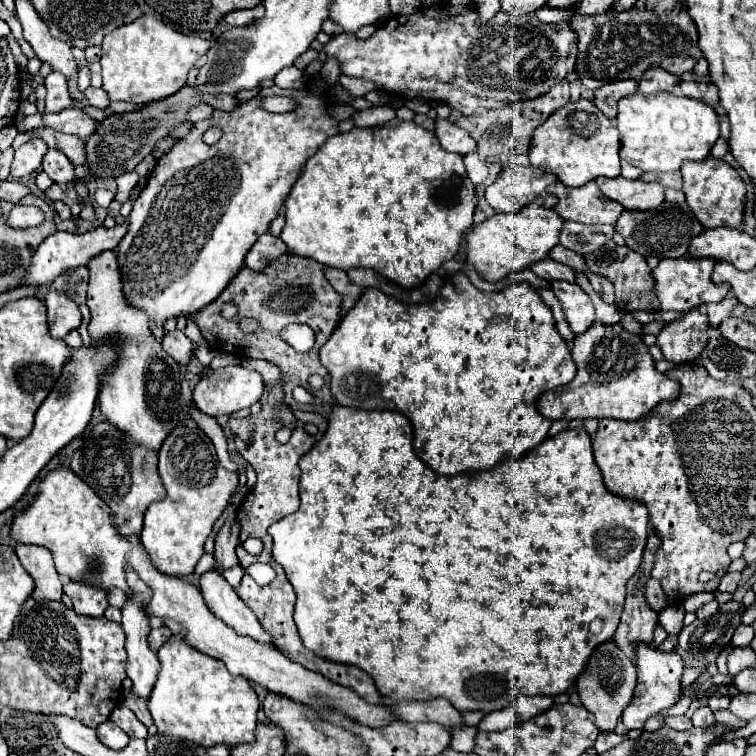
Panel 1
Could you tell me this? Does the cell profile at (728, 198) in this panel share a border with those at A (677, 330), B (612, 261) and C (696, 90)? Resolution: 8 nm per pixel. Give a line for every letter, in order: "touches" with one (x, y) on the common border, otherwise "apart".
A: apart
B: apart
C: apart

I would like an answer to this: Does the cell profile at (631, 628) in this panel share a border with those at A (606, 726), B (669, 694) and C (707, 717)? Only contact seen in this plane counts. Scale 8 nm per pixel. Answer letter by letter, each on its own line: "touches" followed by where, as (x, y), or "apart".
A: touches (622, 651)
B: touches (634, 647)
C: apart

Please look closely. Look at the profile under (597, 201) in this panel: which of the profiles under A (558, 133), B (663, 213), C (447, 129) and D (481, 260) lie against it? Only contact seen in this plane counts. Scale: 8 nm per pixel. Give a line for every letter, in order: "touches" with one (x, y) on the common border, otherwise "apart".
A: touches (575, 186)
B: touches (618, 217)
C: apart
D: touches (558, 214)

